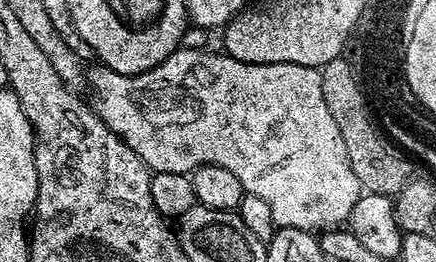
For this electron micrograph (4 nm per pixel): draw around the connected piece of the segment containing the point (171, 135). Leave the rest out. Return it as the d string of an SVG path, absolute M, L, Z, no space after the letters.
M179 47L168 59L164 59L156 67L143 73L117 73L105 67L89 70L88 81L94 88L92 108L99 119L106 124L123 143L144 162L146 168L154 173L172 171L173 173L191 174L199 165L215 165L224 167L240 179L243 190L247 194L264 199L271 207L275 226L284 229L305 229L307 231L325 231L349 222L352 207L356 207L358 198L364 190L352 171L352 163L348 163L348 151L344 151L344 139L340 136L340 127L336 127L336 119L332 119L332 111L328 111L328 103L324 103L321 91L320 75L317 69L284 63L283 65L253 65L240 63L240 59L229 57L225 51L205 53L202 49L186 49Z

